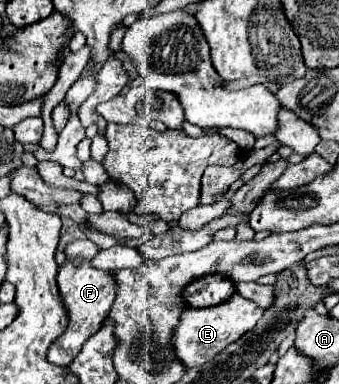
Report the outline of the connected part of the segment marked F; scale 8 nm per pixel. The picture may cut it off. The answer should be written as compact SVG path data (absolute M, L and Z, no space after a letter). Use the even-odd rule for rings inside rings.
M74 240L68 248L66 248L66 264L58 270L58 276L56 276L56 282L58 282L58 290L60 290L60 296L62 296L62 302L64 302L64 308L68 310L68 326L64 330L62 336L58 336L50 348L48 348L48 354L46 354L46 360L50 364L56 364L56 366L70 366L70 362L78 356L78 352L82 350L84 342L96 334L102 326L102 322L106 320L108 316L108 308L112 306L112 300L114 300L114 294L116 294L116 286L114 286L114 280L112 280L112 274L110 272L100 272L96 268L90 266L90 258L98 252L98 246L92 244L90 240ZM76 256L82 256L84 262L82 266L72 266L70 258L76 258Z

